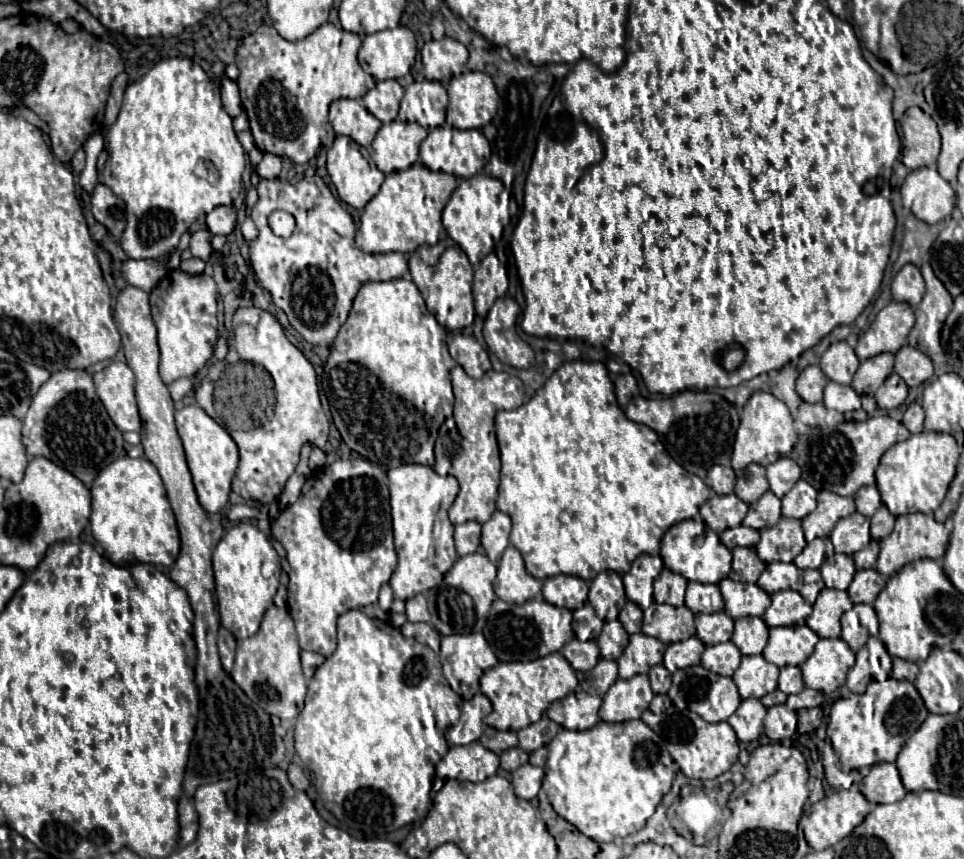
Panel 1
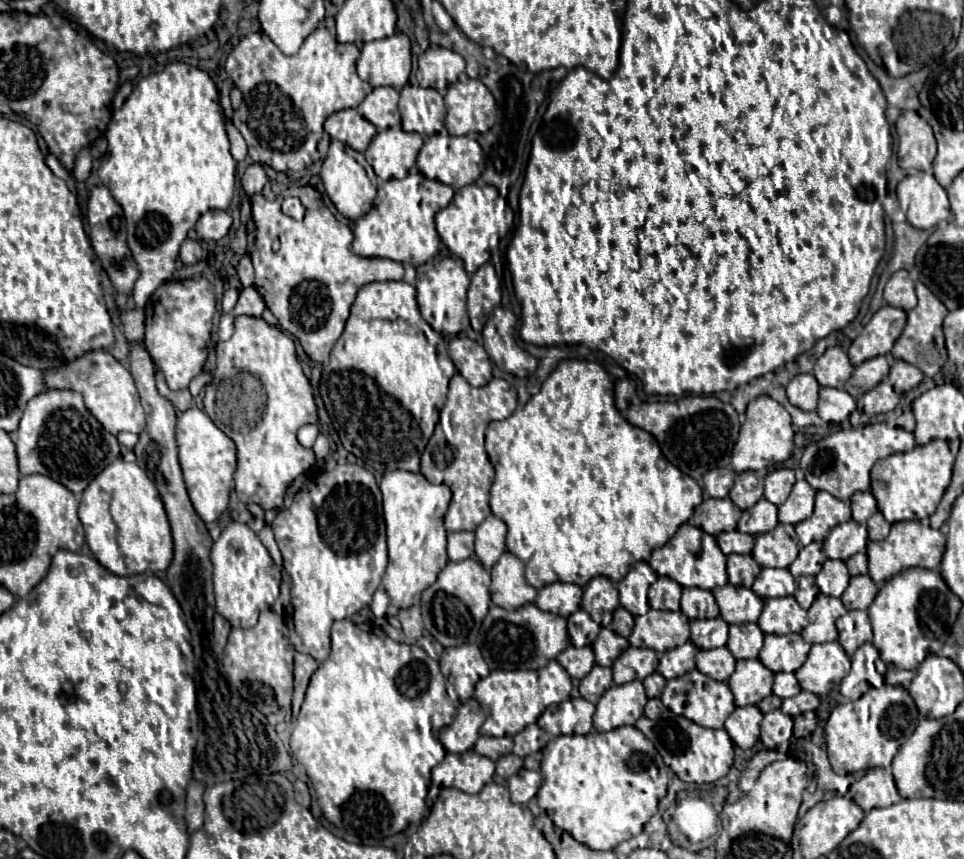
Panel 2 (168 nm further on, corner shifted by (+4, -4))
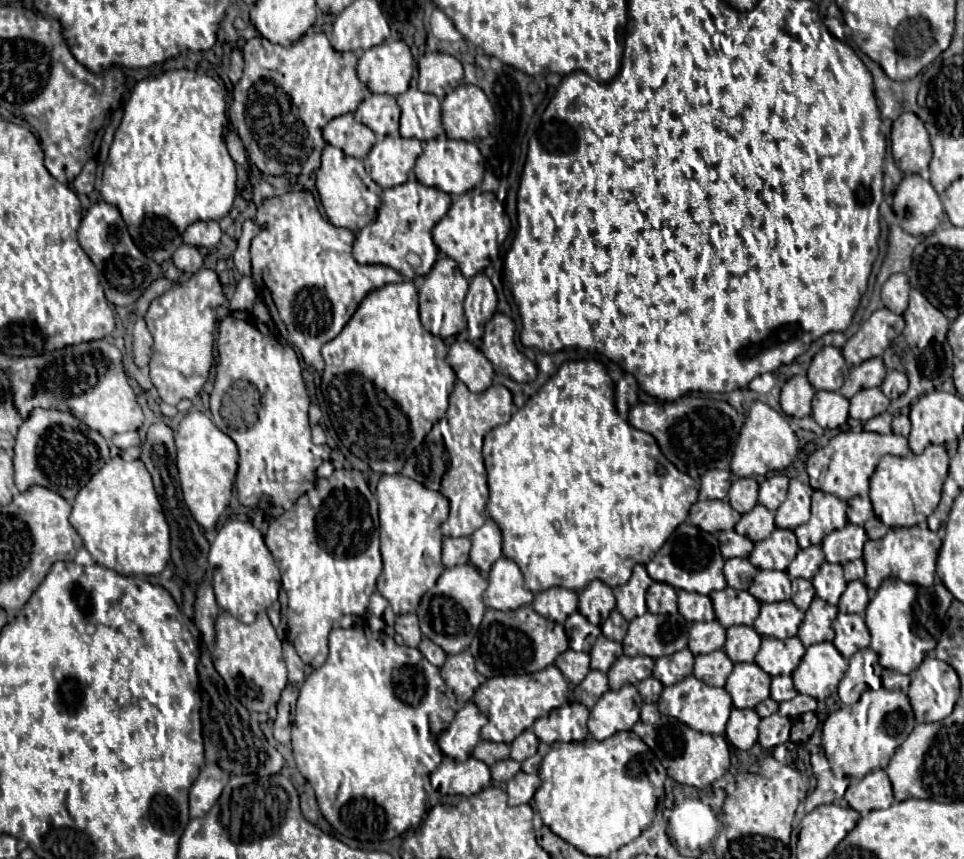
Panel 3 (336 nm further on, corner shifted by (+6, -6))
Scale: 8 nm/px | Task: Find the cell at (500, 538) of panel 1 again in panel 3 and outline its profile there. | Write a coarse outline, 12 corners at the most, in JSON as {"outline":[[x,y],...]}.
{"outline":[[486,523],[472,535],[470,561],[488,573],[502,557],[500,527]]}

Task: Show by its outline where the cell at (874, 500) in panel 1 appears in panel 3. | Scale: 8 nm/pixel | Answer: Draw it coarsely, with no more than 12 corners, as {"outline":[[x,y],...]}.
{"outline":[[852,497],[848,501],[848,521],[864,525],[874,517],[870,499]]}

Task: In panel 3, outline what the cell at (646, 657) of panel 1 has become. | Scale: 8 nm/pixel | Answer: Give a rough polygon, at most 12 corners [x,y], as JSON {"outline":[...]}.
{"outline":[[622,655],[608,671],[610,689],[638,685],[654,659]]}

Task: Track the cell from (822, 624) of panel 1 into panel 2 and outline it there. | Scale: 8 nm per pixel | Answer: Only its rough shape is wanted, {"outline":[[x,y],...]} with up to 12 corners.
{"outline":[[818,595],[802,631],[808,643],[836,641],[840,599]]}

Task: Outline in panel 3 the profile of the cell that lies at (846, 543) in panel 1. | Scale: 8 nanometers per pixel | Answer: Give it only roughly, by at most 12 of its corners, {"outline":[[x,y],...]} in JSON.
{"outline":[[848,523],[822,541],[828,563],[863,556],[864,527]]}

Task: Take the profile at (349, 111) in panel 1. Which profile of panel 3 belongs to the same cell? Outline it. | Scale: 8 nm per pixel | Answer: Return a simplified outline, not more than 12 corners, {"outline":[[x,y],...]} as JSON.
{"outline":[[352,113],[322,129],[330,145],[364,159],[376,141],[374,131]]}

